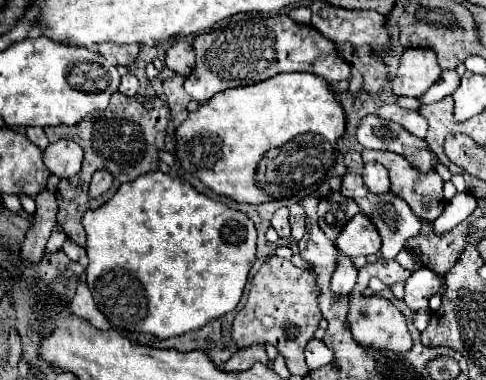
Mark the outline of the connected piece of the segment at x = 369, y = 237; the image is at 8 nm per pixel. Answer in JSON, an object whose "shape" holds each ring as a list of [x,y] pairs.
{"shape":[[[356,214],[346,228],[340,232],[336,246],[342,254],[356,258],[356,256],[370,256],[380,252],[380,234],[372,220],[366,214]]]}

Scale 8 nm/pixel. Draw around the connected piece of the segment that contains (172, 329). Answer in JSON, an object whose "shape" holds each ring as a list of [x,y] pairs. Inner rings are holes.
{"shape":[[[160,170],[122,184],[106,204],[88,210],[82,224],[88,234],[88,288],[96,306],[114,326],[128,332],[150,334],[158,340],[198,330],[208,320],[232,312],[242,298],[254,264],[256,228],[252,220],[246,214],[200,194],[186,180]]]}

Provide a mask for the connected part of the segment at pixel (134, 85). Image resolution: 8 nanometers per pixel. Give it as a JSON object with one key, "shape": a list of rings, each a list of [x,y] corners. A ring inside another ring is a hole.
{"shape":[[[126,74],[122,76],[122,82],[120,82],[120,92],[126,94],[126,96],[136,96],[138,94],[138,88],[140,88],[140,82],[134,74]]]}

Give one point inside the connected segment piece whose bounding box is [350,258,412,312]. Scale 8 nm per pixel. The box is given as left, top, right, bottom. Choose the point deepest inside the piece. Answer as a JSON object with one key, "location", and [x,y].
{"location":[389,271]}

